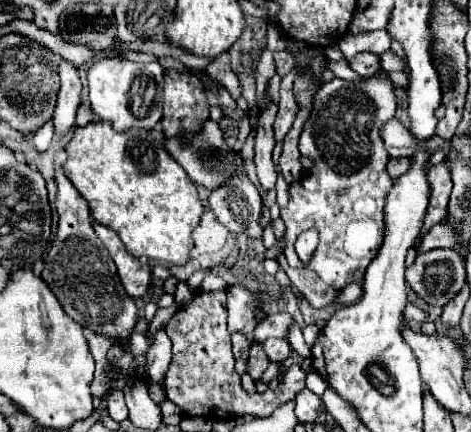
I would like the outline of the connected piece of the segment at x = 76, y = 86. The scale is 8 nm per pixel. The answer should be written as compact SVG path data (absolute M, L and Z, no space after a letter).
M60 60L58 74L60 74L60 92L52 120L56 126L56 136L64 136L74 126L76 110L80 106L80 96L82 96L82 84L76 66L68 60Z

